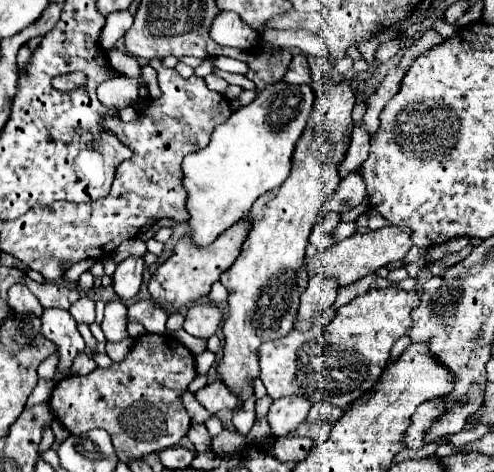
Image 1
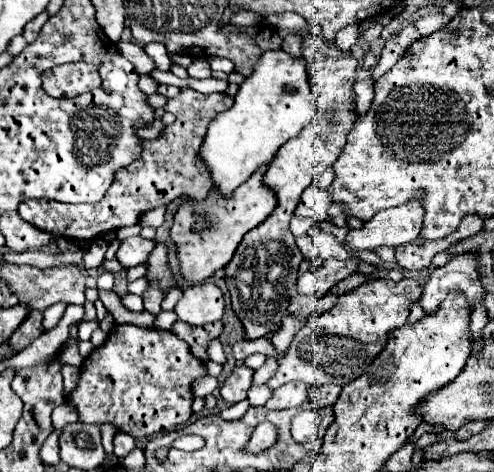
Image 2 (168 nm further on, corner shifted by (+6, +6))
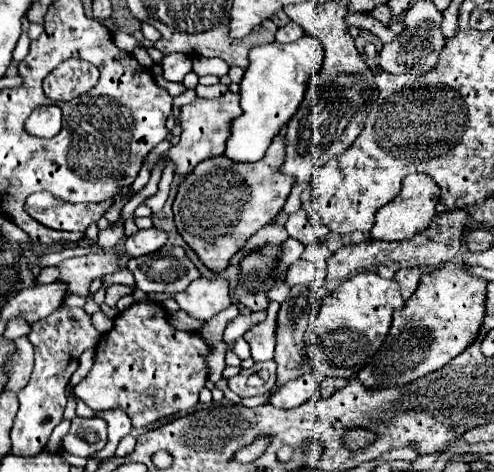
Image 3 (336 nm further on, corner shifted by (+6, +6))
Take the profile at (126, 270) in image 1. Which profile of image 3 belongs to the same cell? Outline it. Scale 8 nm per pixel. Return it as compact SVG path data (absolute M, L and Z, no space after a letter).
M156 227L138 231L138 233L134 233L134 235L130 235L126 239L126 253L130 257L140 257L140 255L154 253L162 245L166 245L166 239L168 239L168 235L164 231L160 231L160 229L156 229Z

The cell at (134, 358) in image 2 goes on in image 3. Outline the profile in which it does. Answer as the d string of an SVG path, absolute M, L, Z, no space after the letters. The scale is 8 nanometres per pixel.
M140 301L130 305L126 311L118 313L114 319L114 329L102 335L96 347L96 359L90 373L74 387L78 399L82 399L94 411L124 409L132 419L134 427L148 427L162 417L176 413L190 413L198 403L198 393L204 389L208 379L206 357L210 345L200 333L178 331L168 323L168 311L154 301Z

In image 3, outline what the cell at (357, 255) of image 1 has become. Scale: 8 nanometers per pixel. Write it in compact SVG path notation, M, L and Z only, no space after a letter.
M426 173L406 175L402 179L400 193L376 213L376 223L370 231L370 237L384 239L384 241L408 239L408 237L412 237L412 233L420 233L420 229L424 229L424 225L428 225L438 203L440 203L440 187L436 185L436 181L430 175L426 175Z

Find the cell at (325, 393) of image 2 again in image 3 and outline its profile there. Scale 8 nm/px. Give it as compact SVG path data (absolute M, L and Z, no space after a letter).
M326 377L326 379L322 381L320 397L330 397L334 391L338 391L338 389L342 389L342 387L346 387L346 385L348 385L348 379L330 379L330 377Z

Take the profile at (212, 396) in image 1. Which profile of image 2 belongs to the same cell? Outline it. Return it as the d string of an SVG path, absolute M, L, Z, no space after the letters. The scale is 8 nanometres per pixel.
M246 365L234 367L232 373L224 379L224 385L220 387L220 397L222 397L226 403L230 403L230 405L246 399L246 393L248 393L250 381L252 381L252 373L254 373L254 371L248 369Z

